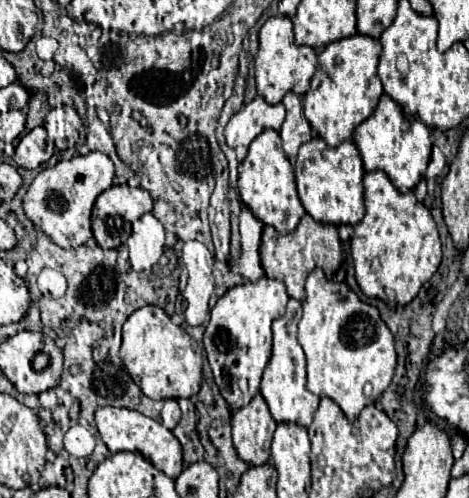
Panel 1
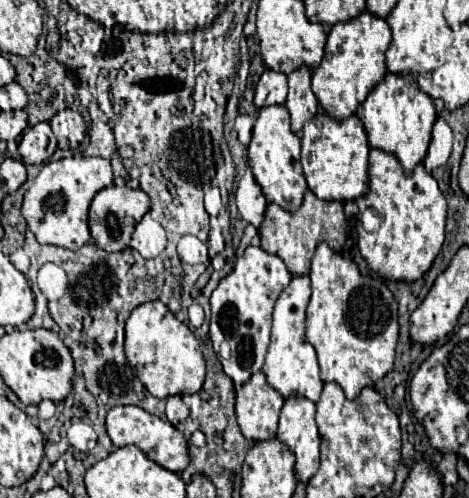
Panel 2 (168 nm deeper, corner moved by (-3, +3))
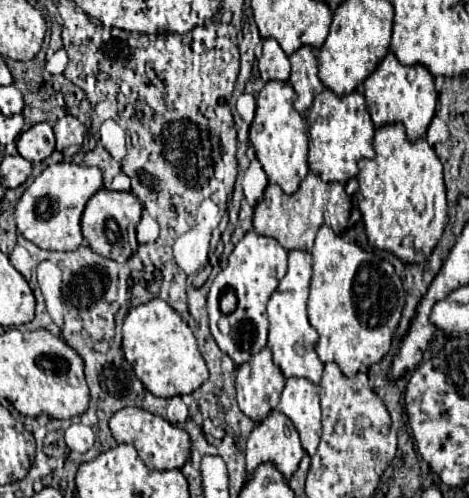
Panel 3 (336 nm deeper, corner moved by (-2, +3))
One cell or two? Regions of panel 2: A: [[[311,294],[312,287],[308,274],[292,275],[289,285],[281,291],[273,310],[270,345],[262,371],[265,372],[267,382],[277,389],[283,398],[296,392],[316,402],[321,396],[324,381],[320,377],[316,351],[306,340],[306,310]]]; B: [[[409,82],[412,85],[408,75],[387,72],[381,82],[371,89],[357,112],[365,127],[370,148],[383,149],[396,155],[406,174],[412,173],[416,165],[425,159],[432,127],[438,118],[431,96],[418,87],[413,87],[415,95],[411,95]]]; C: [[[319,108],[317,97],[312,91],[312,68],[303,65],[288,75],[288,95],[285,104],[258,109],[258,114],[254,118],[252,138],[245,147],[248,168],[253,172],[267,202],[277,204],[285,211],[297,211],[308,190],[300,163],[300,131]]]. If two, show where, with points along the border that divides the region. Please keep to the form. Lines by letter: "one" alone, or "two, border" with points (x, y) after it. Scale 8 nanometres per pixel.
A: one
B: one
C: two, border (285, 104), (289, 113), (290, 128), (299, 134)

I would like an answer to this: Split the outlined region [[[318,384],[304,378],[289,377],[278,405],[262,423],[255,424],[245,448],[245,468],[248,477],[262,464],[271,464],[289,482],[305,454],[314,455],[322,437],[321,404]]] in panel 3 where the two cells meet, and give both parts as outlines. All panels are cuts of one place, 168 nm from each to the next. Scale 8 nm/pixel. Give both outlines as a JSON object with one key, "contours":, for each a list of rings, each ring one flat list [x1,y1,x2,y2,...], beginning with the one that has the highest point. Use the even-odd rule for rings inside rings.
{"contours":[[[289,377,278,405,273,408,292,421,308,456,314,455,322,437,321,404,318,384,304,378]],[[271,411,271,416,266,417,262,423,255,424,248,437,245,448,245,468,248,477,262,464,271,464,280,471,284,480,289,482,299,467,300,461,305,456,299,435,292,421,283,413]]]}

